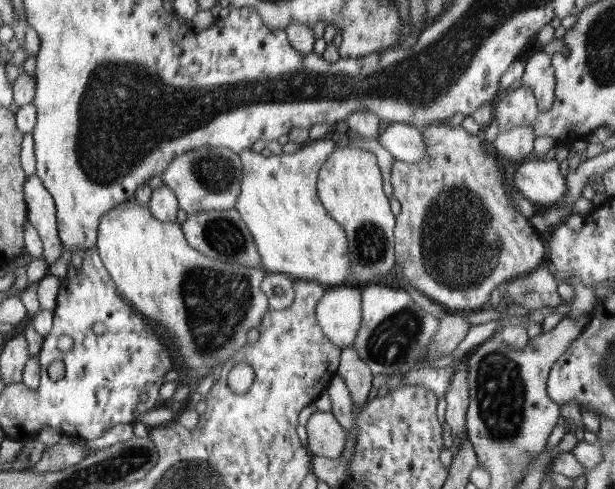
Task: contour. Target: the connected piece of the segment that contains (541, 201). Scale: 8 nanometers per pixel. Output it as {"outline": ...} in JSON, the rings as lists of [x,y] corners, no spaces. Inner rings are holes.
{"outline":[[[529,159],[519,163],[513,173],[515,191],[529,199],[531,205],[551,207],[557,205],[565,197],[565,177],[559,173],[557,161]]]}

